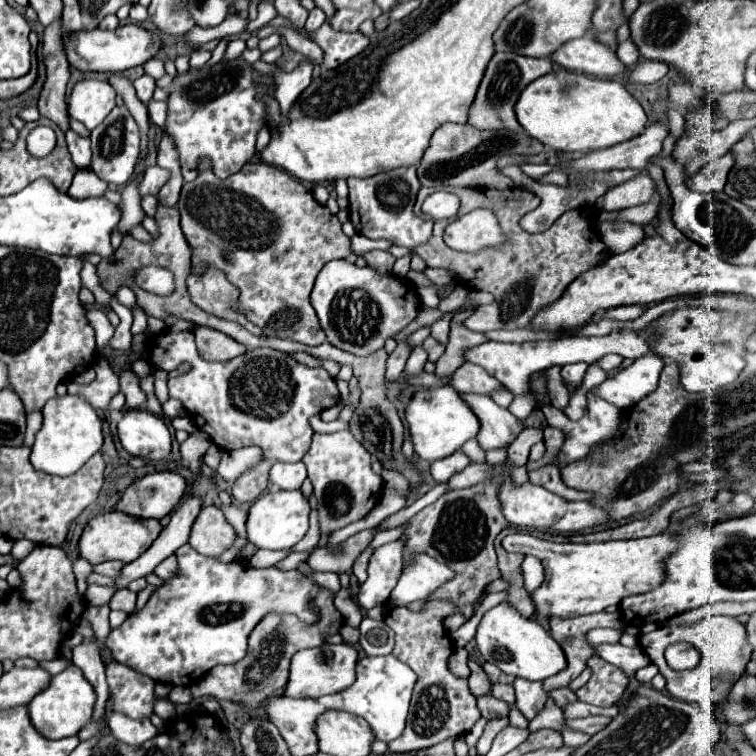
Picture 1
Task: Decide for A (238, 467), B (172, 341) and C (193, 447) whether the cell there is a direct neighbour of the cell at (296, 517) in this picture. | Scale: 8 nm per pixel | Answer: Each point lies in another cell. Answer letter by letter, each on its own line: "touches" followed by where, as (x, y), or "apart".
A: apart
B: touches (258, 497)
C: apart

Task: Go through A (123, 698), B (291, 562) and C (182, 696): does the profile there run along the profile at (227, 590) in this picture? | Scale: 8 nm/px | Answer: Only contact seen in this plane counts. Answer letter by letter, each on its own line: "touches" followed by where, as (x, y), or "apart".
A: touches (132, 668)
B: touches (285, 569)
C: touches (181, 685)

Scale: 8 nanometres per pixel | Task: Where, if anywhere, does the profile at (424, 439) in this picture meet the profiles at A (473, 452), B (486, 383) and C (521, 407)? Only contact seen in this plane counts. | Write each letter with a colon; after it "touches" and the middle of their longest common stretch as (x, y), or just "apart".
A: touches (466, 441)
B: touches (454, 388)
C: apart

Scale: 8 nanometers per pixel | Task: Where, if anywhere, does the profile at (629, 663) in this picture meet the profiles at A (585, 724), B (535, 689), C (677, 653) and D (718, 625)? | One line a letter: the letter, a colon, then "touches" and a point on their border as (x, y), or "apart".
A: apart
B: apart
C: apart
D: touches (645, 652)

